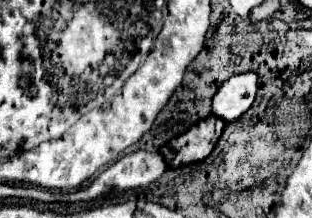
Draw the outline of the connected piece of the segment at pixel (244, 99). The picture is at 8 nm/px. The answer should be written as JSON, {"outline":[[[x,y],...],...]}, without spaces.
{"outline":[[[240,73],[226,79],[212,97],[212,115],[224,121],[236,121],[254,101],[258,91],[256,73]]]}

